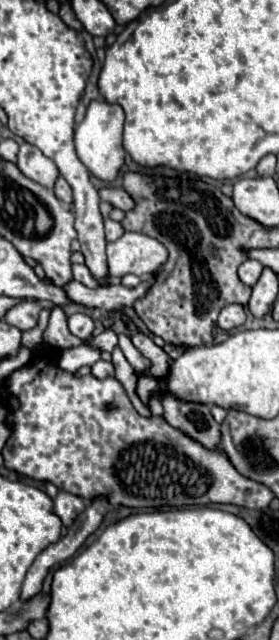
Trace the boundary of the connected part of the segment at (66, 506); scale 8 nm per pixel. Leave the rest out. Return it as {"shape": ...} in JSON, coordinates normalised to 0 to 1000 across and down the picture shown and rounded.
{"shape":[[[215,767],[208,777],[194,780],[194,802],[222,811],[222,817],[237,823],[251,823],[265,817],[265,811],[308,795],[308,786],[301,780],[258,773],[258,770],[237,770],[237,767]]]}

